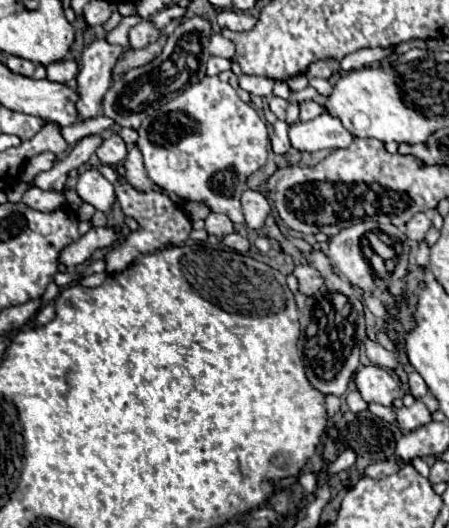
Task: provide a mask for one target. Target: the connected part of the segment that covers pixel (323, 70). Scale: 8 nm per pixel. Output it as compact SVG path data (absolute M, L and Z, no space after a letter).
M324 59L324 61L314 61L310 63L308 71L306 71L306 77L312 79L312 77L324 77L324 79L330 79L334 73L340 71L340 63L336 59Z

